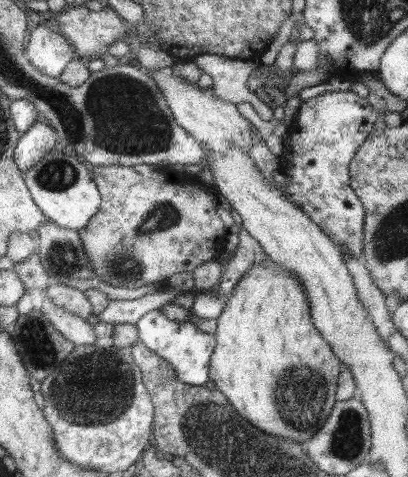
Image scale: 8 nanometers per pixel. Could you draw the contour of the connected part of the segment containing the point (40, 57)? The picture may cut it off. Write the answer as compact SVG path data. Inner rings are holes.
M43 25L32 26L27 46L29 50L39 50L41 54L25 54L28 61L45 76L58 78L64 68L73 60L73 50L65 36L55 34Z

